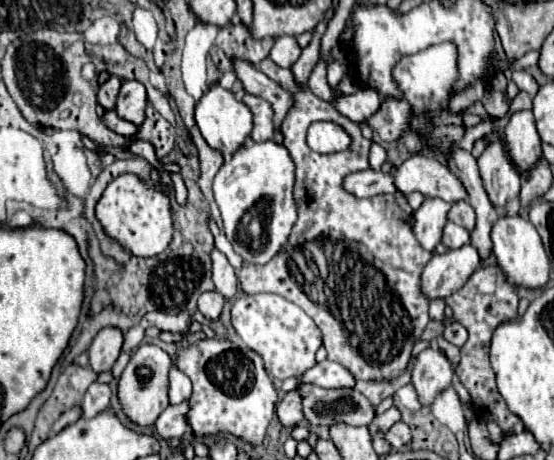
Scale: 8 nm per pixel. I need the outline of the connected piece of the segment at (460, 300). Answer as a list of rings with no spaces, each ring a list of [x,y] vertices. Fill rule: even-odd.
[[[499,267],[477,269],[469,277],[469,281],[451,295],[451,309],[455,309],[455,321],[459,321],[468,331],[467,343],[461,347],[463,365],[455,367],[455,375],[469,391],[477,417],[481,421],[497,421],[497,425],[503,429],[505,435],[511,435],[511,429],[513,433],[521,433],[525,431],[525,427],[521,419],[517,419],[517,415],[513,415],[509,407],[505,407],[505,401],[501,399],[501,395],[497,395],[495,399],[497,387],[495,387],[493,369],[489,365],[489,341],[499,323],[509,321],[517,315],[517,303],[519,303],[517,287],[507,281],[505,273]]]

